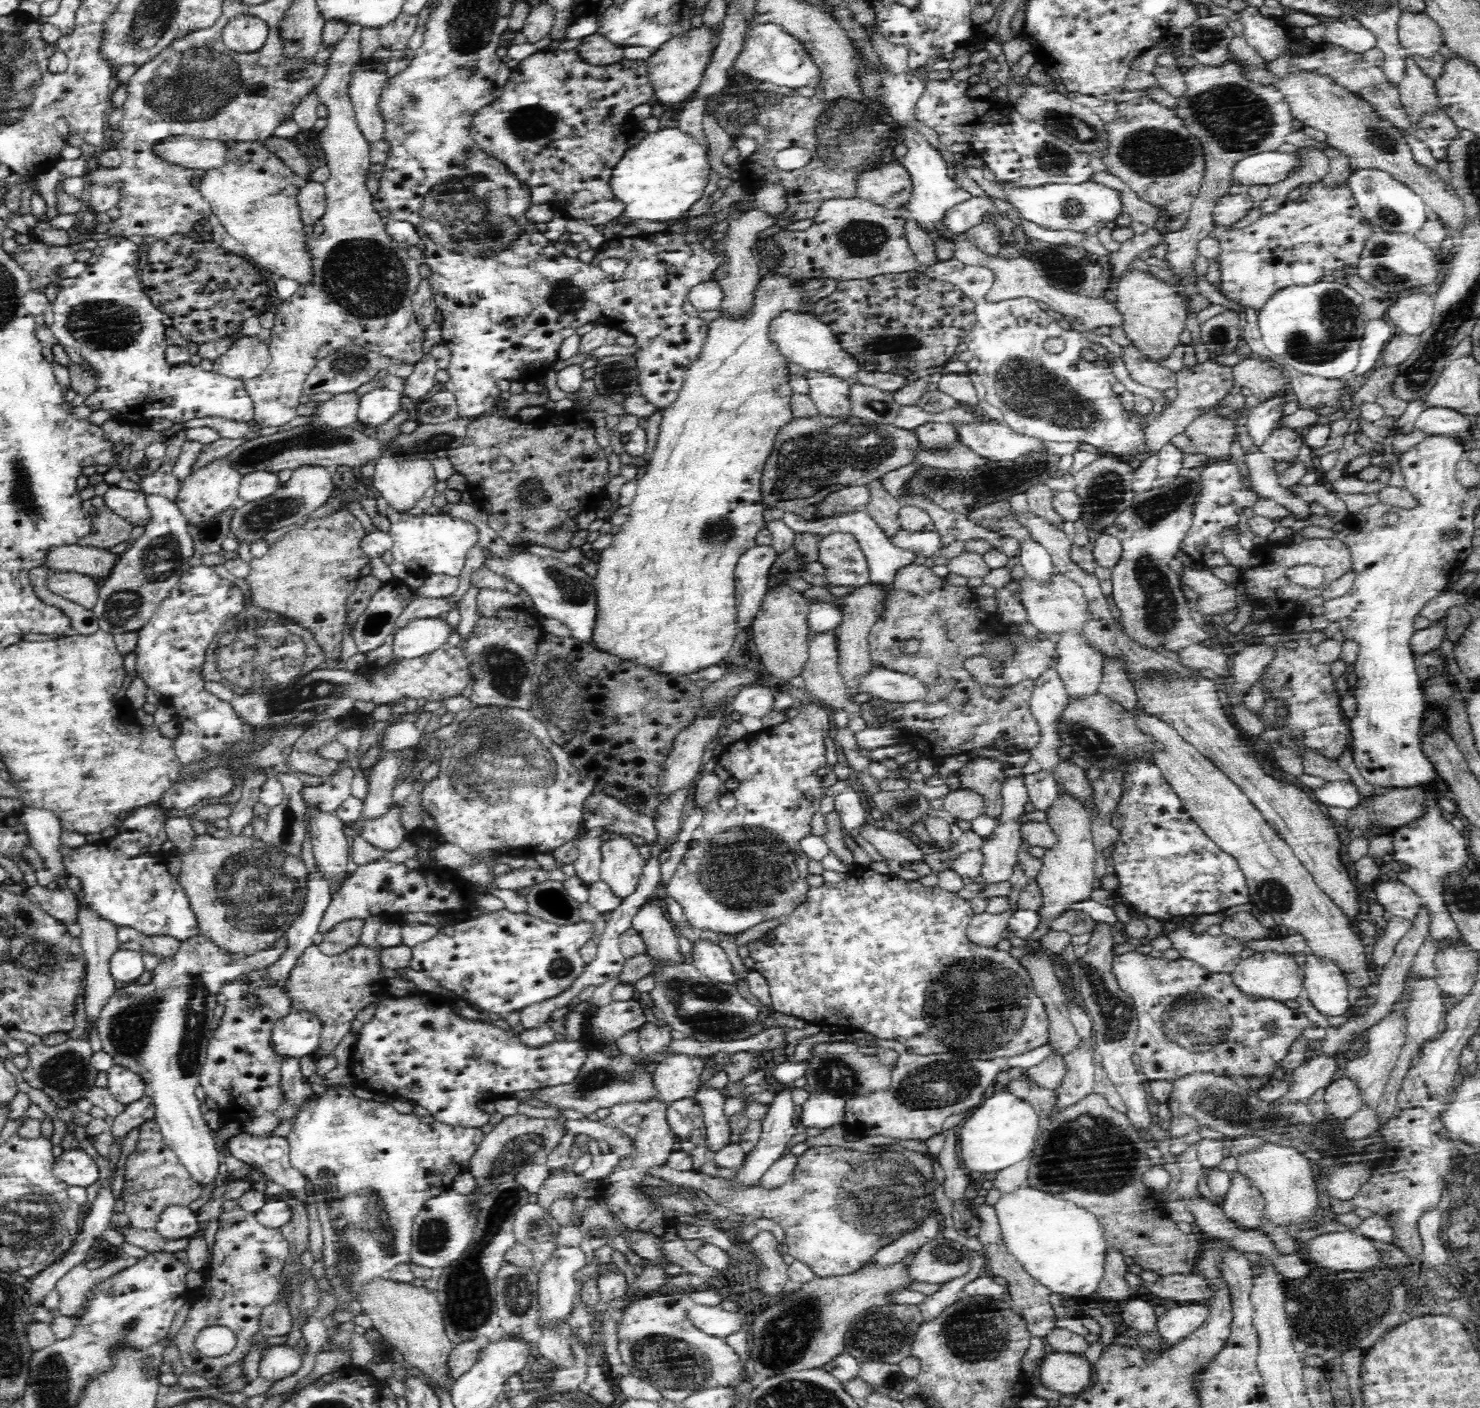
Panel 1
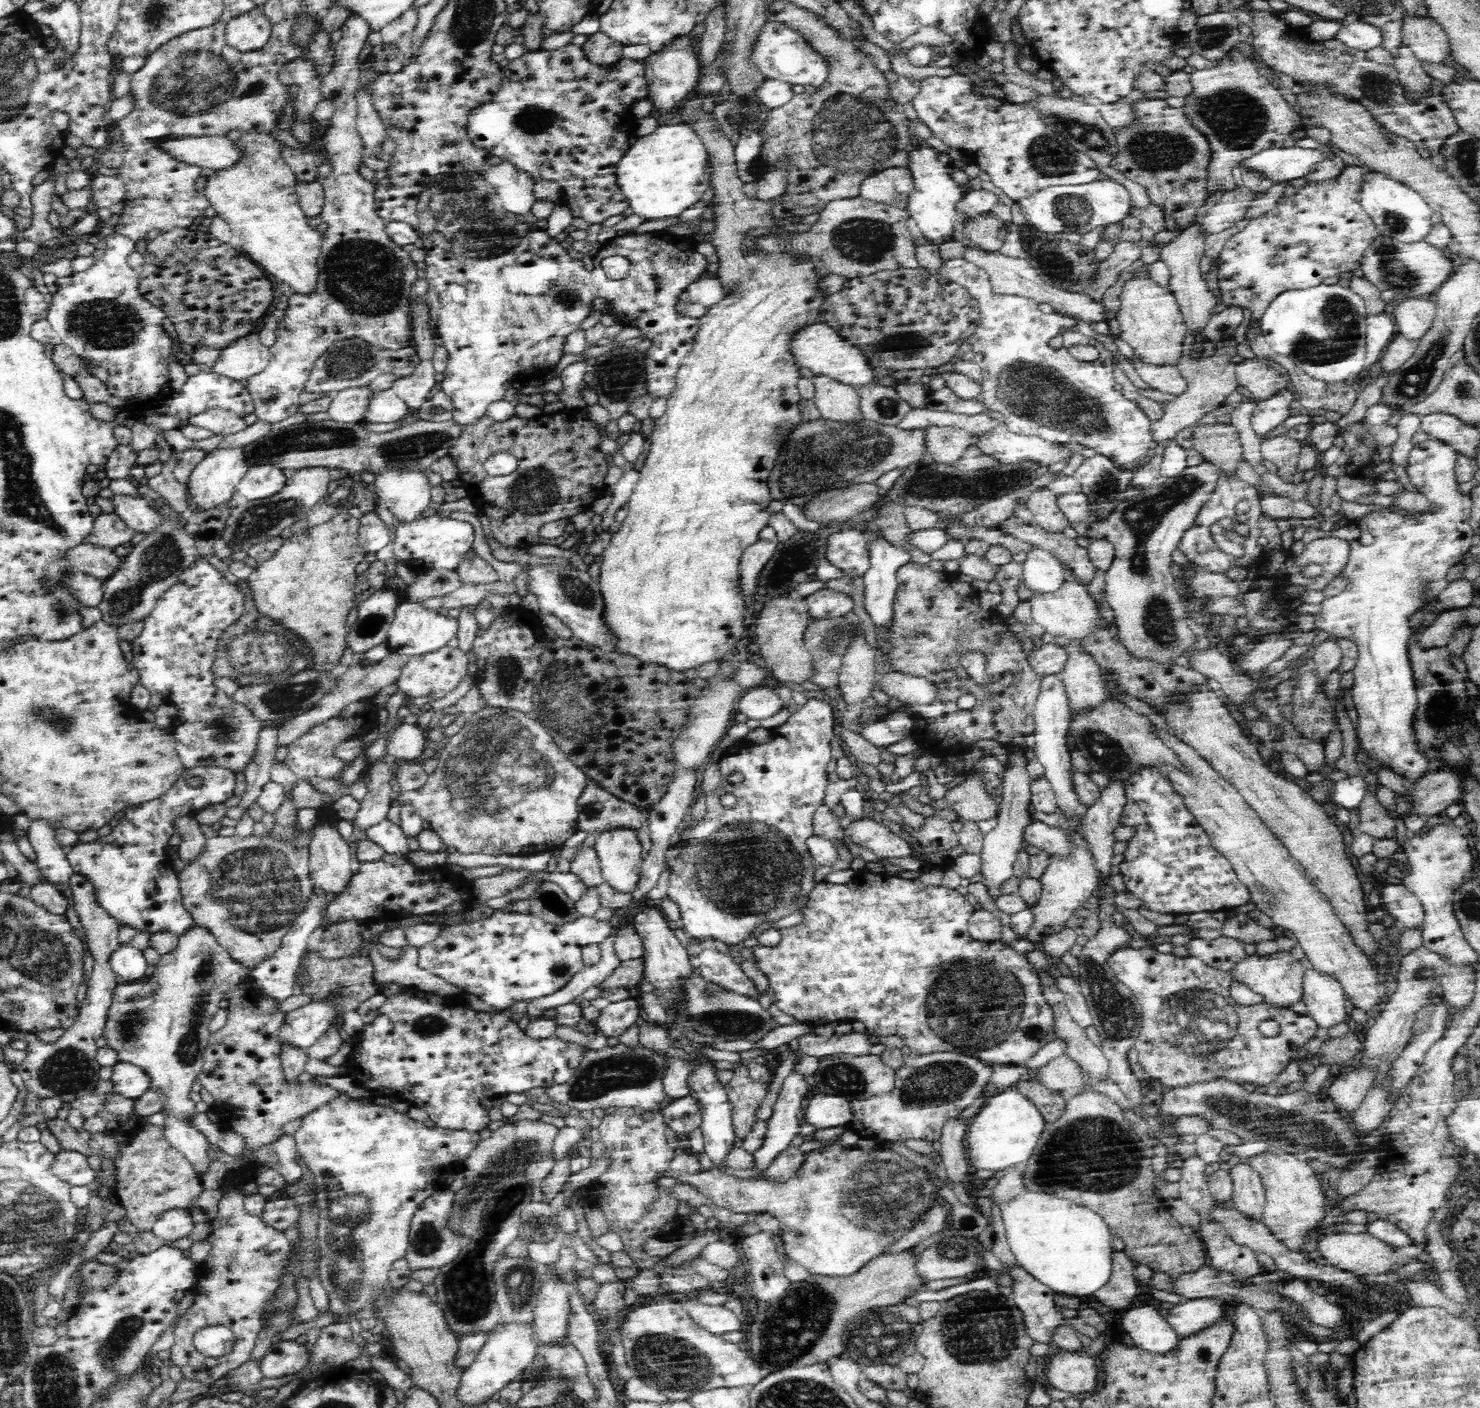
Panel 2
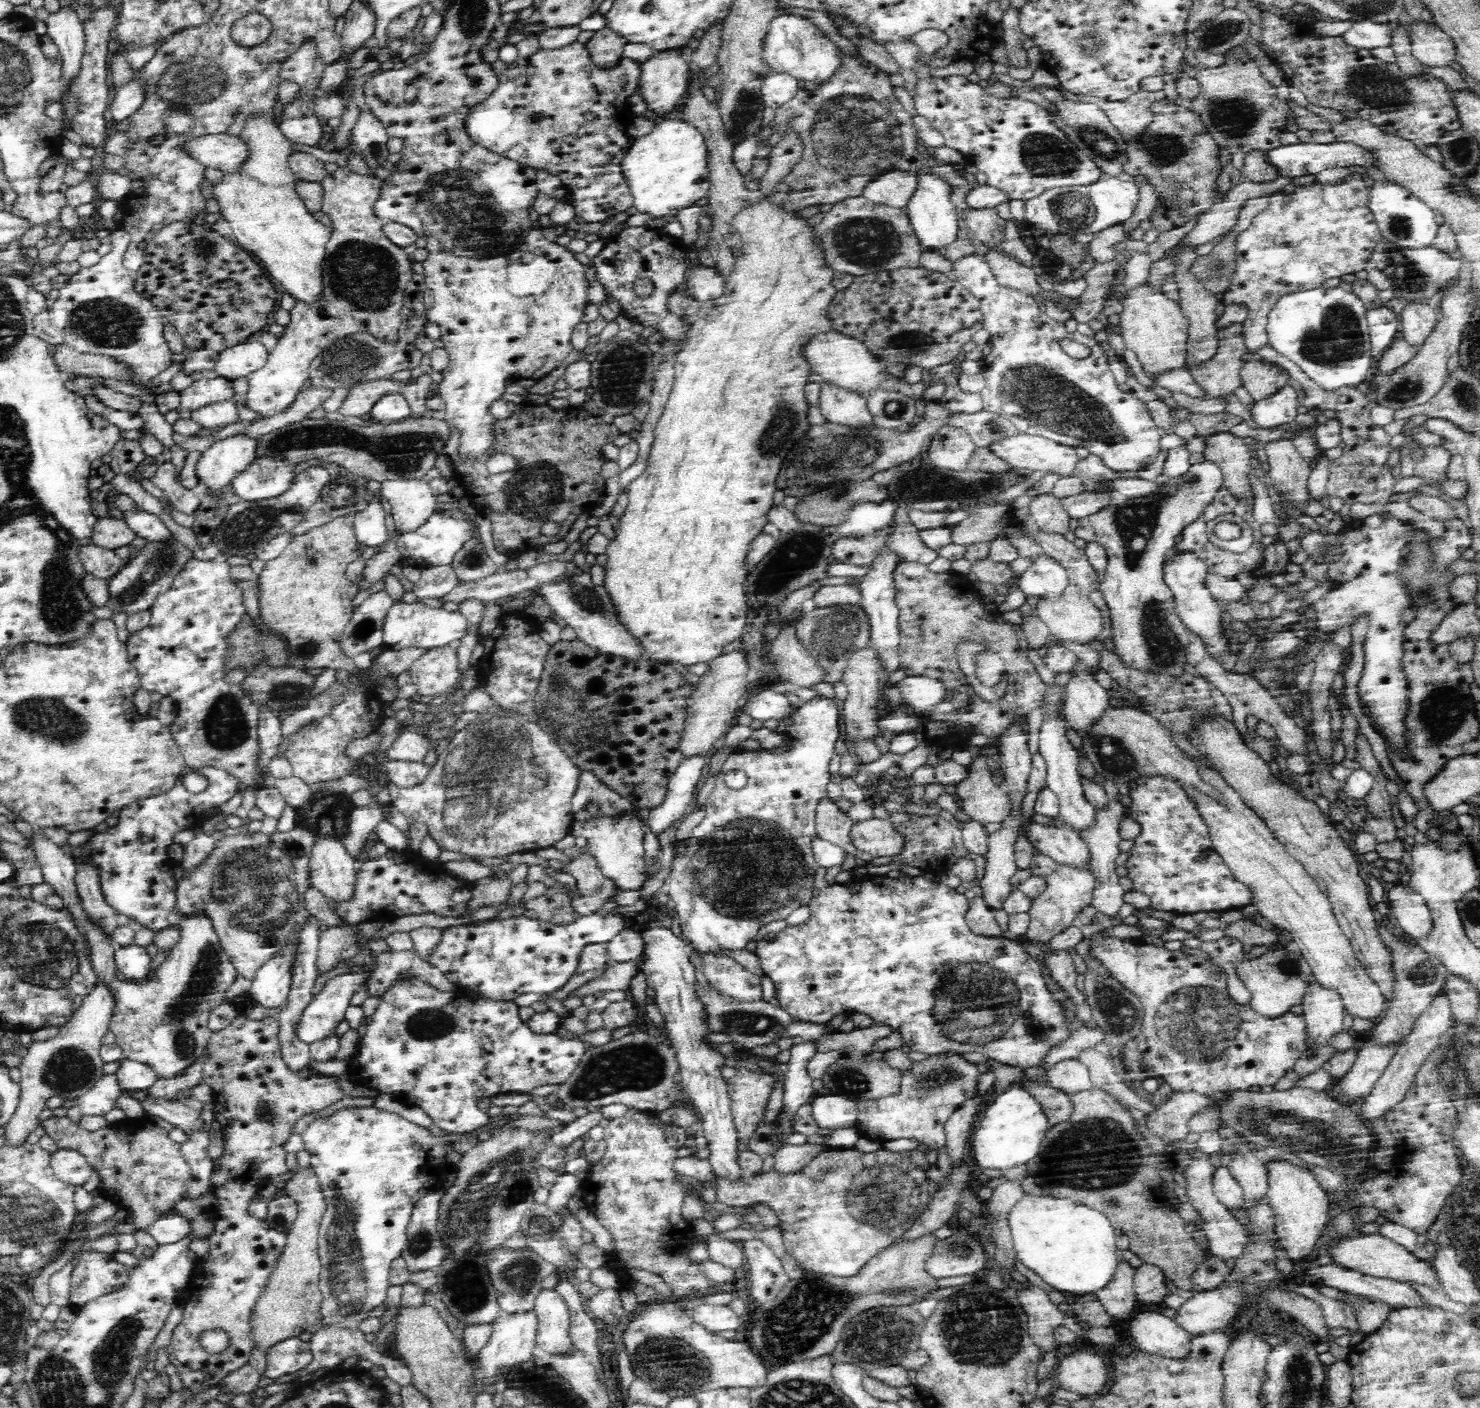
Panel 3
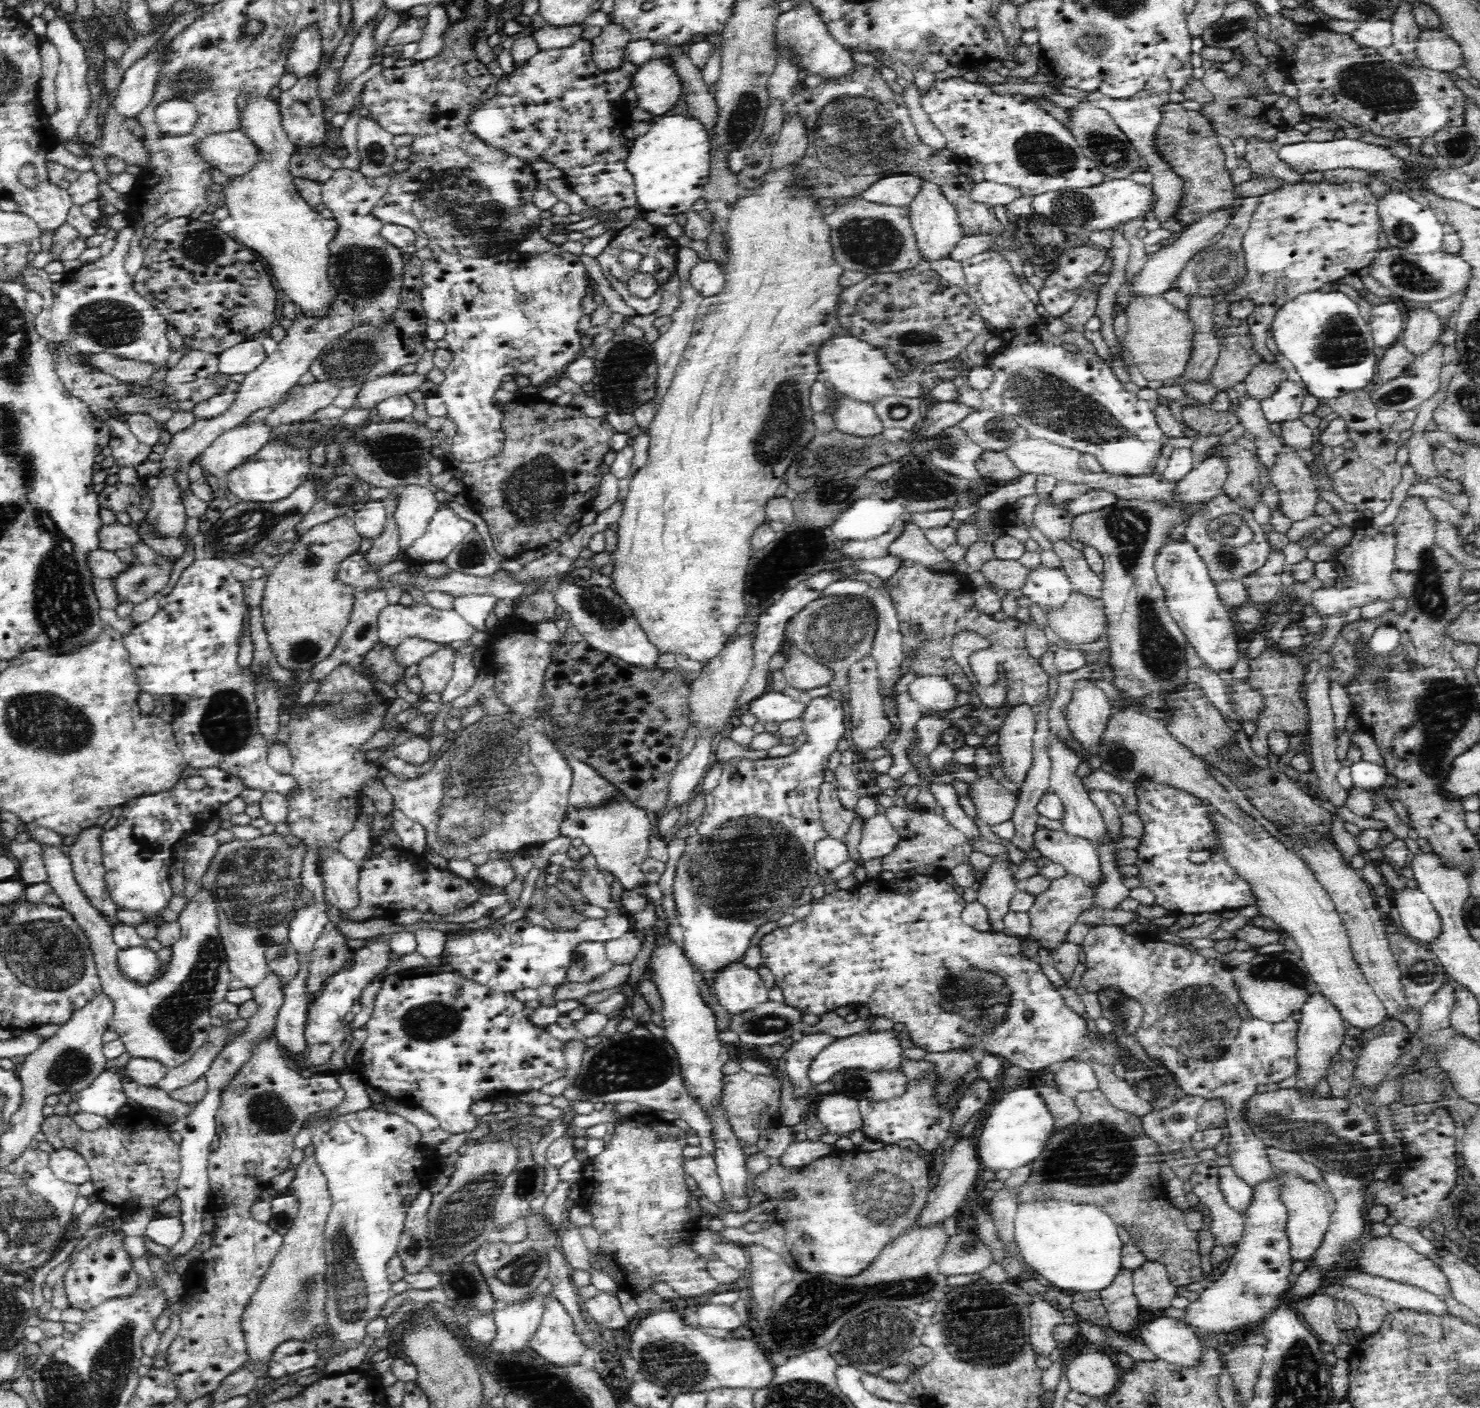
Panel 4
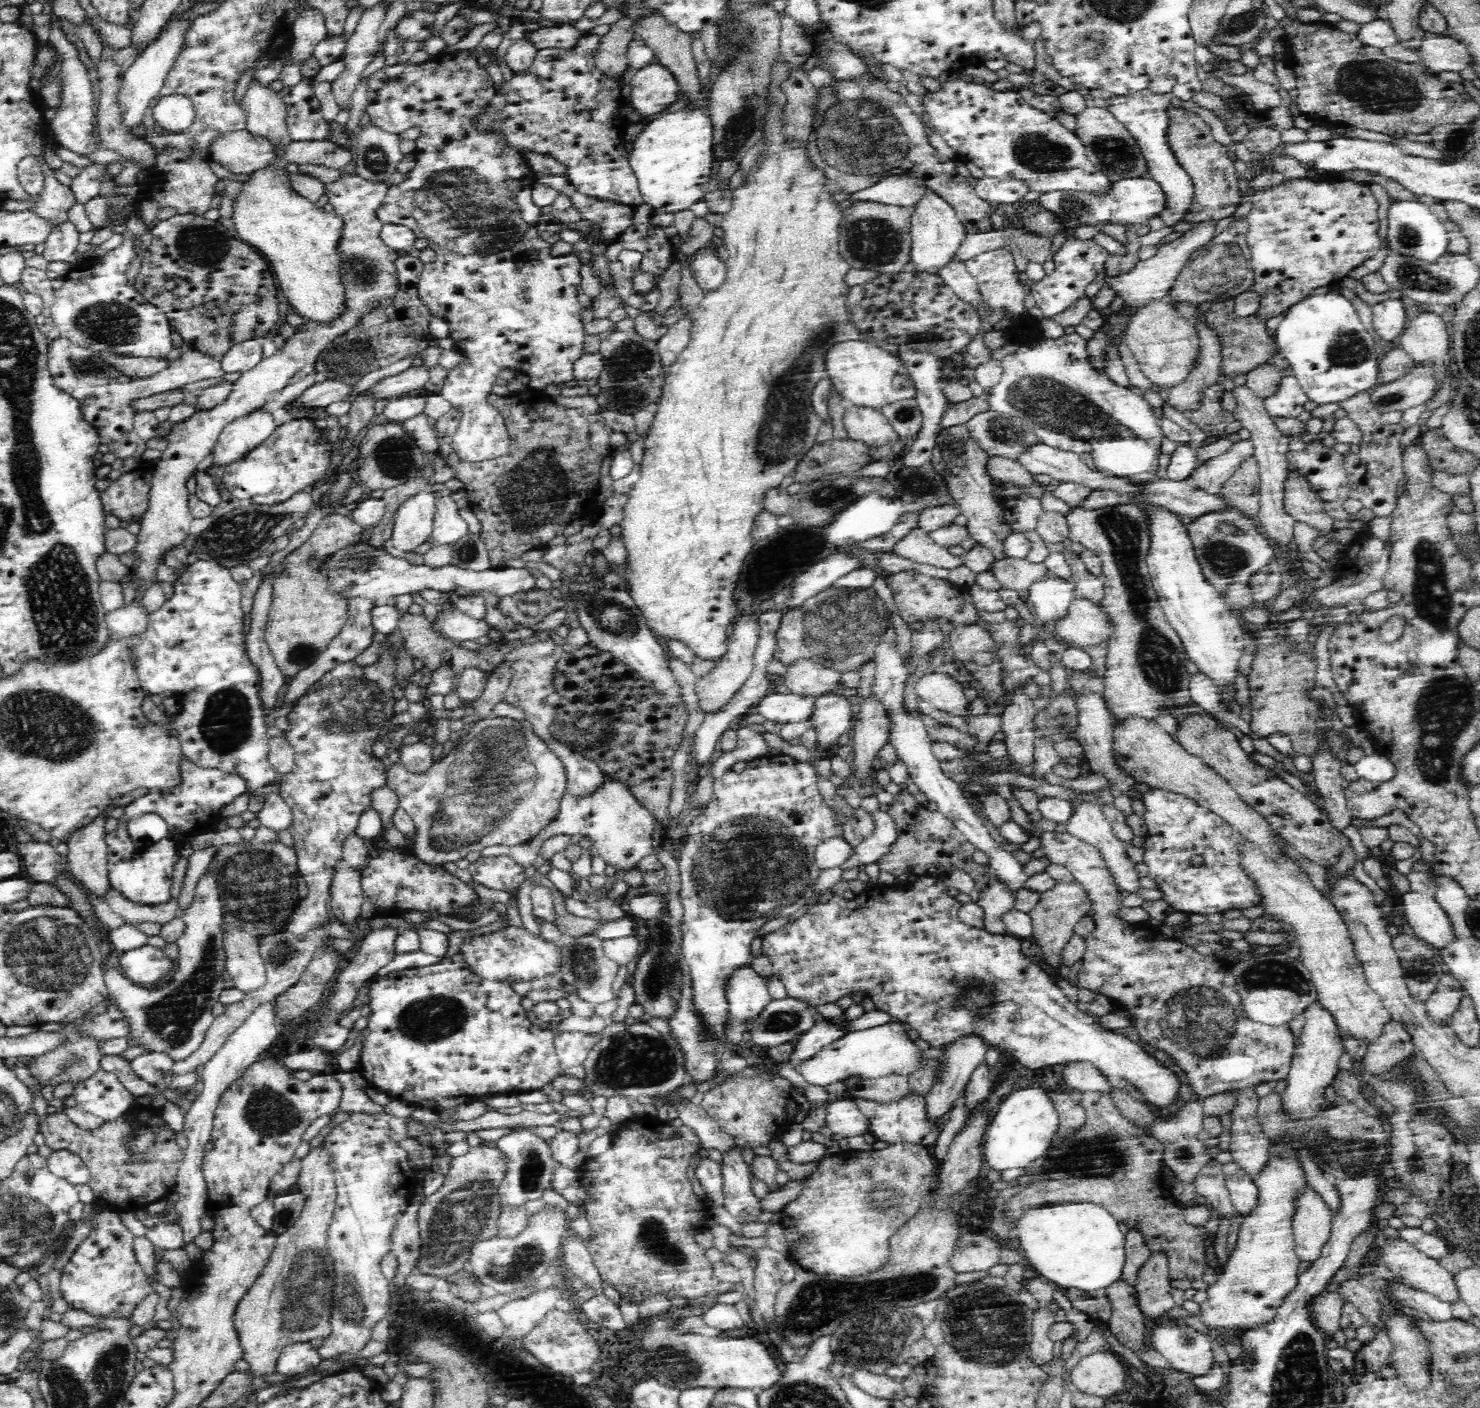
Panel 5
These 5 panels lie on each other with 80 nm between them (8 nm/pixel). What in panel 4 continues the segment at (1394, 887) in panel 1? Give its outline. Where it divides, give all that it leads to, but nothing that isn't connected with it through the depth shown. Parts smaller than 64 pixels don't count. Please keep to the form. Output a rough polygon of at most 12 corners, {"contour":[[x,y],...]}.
{"contour":[[1420,889],[1396,890],[1391,904],[1405,932],[1428,943],[1440,915]]}

